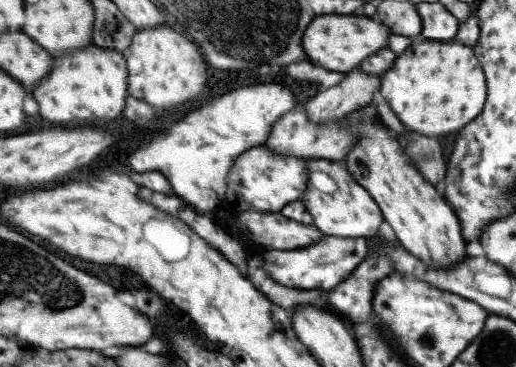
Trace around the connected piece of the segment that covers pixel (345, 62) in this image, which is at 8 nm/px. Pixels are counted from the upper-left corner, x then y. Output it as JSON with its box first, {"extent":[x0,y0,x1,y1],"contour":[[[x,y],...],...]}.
{"extent":[303,16,391,73],"contour":[[[319,16],[315,22],[307,28],[307,34],[303,38],[303,46],[307,54],[311,56],[311,62],[317,66],[325,66],[327,70],[347,73],[361,66],[363,60],[377,54],[383,48],[389,48],[391,32],[385,24],[379,24],[365,16]]]}

